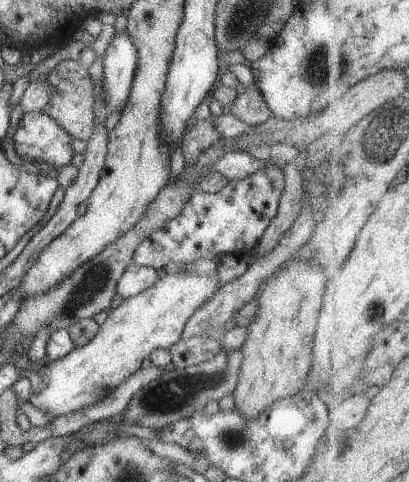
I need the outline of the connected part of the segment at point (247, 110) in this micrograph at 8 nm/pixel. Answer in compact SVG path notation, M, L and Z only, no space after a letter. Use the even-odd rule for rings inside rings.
M254 83L248 84L242 94L236 95L229 112L240 122L251 126L265 122L272 115Z

